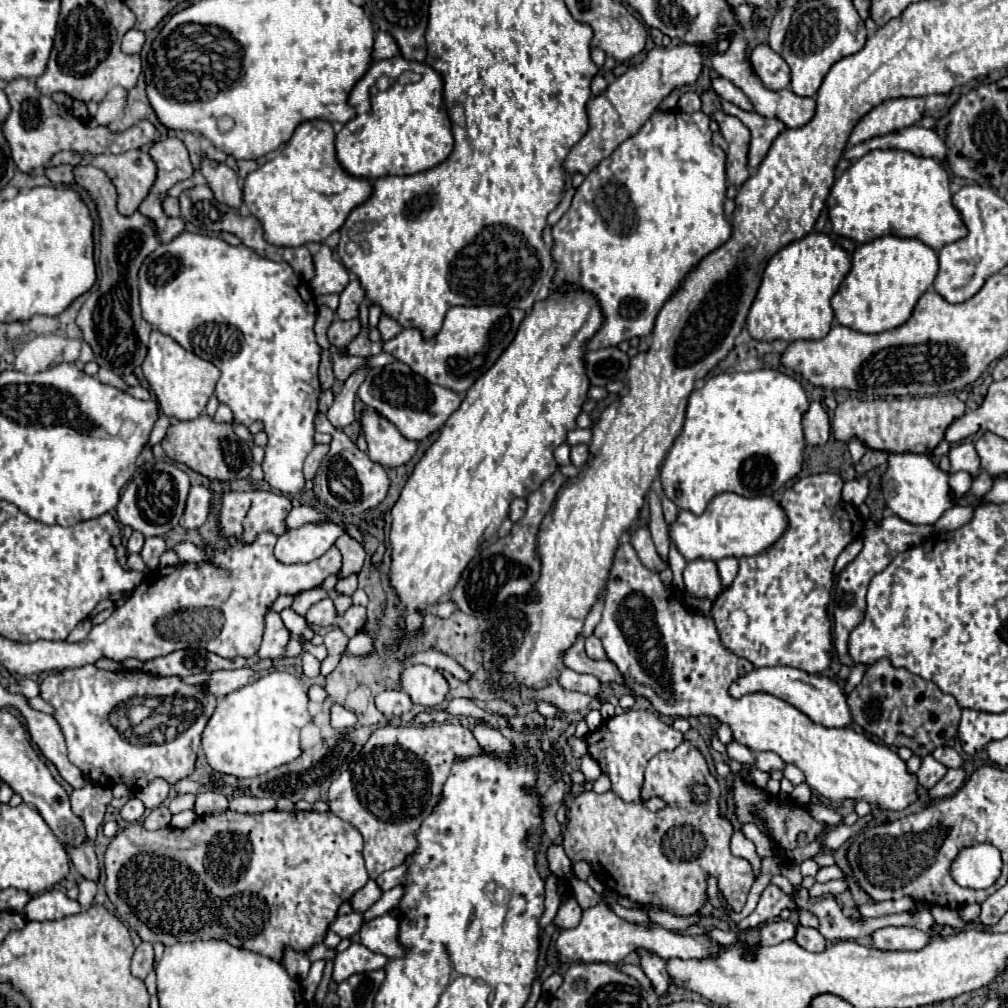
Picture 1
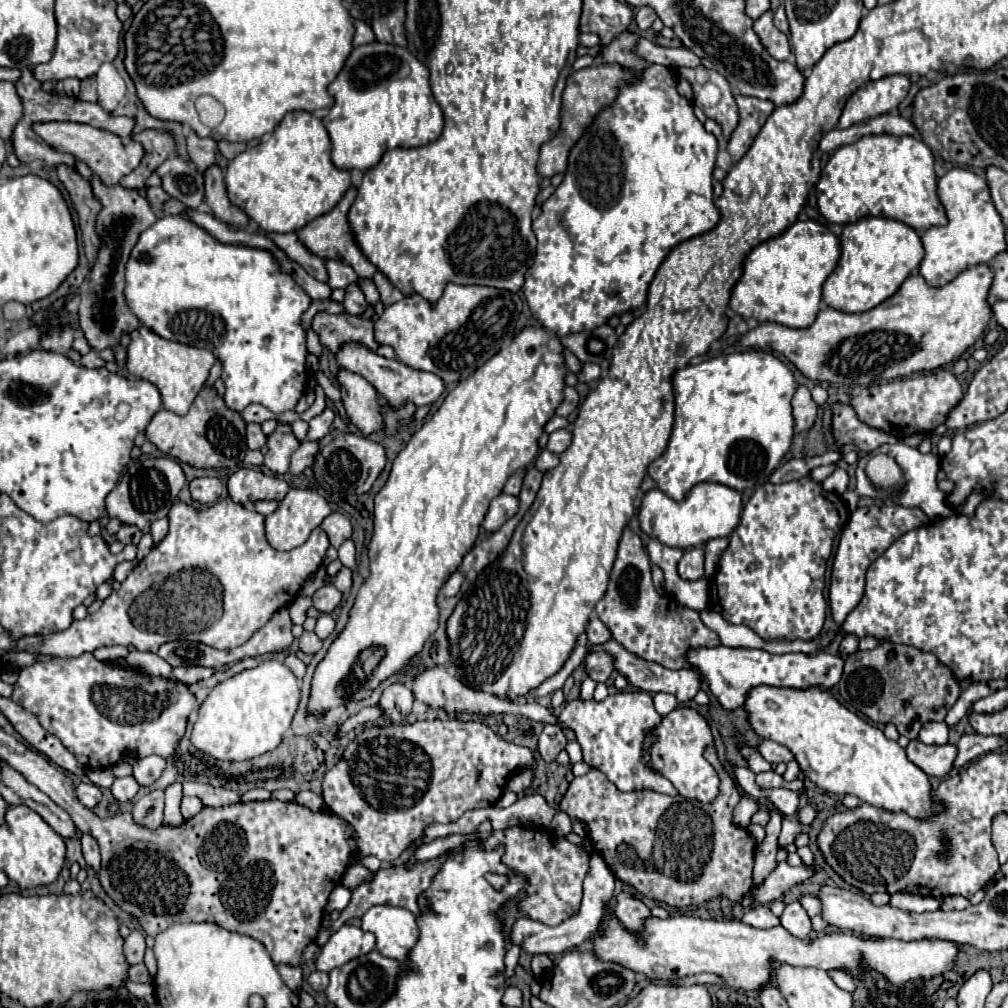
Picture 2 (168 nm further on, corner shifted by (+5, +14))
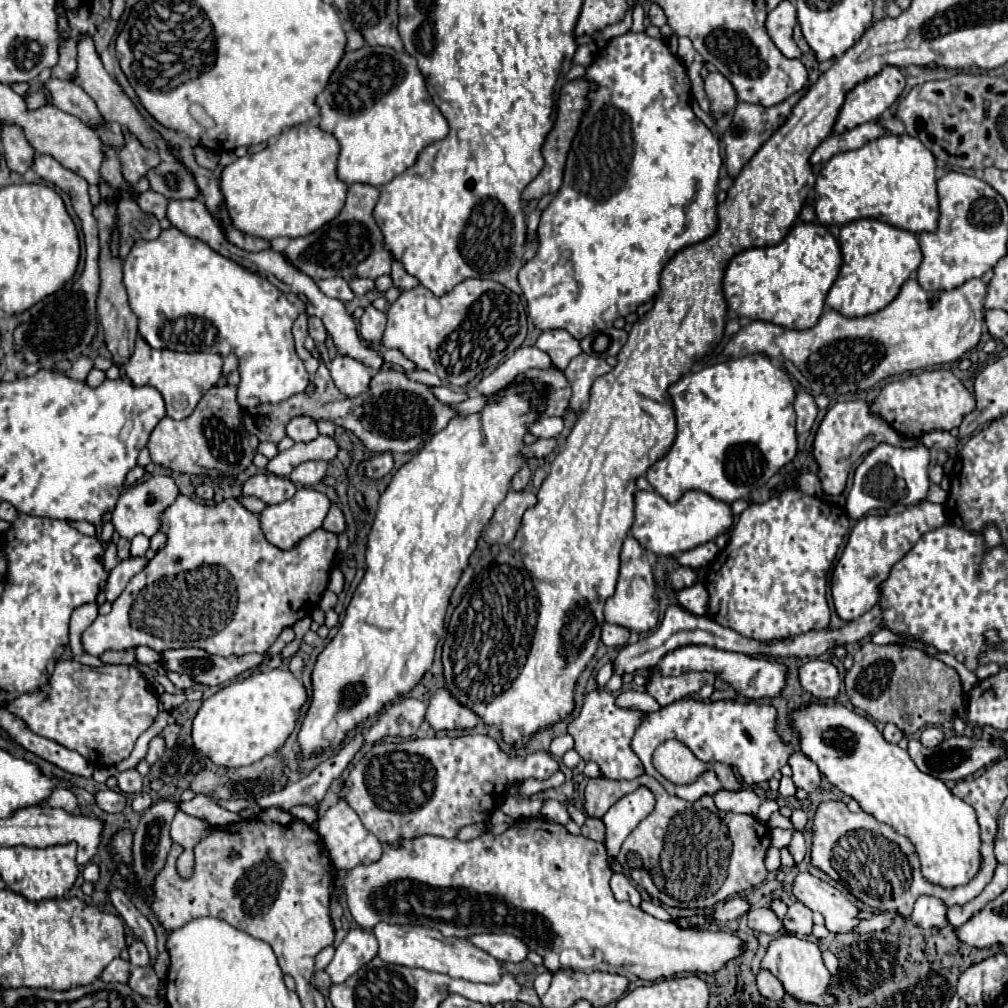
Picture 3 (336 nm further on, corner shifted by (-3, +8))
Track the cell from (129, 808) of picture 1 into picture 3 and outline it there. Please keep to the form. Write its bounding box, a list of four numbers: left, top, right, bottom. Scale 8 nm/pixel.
[116,768,142,794]

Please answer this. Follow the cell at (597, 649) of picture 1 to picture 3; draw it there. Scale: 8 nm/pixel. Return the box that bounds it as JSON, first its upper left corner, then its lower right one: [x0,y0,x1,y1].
[602,622,630,648]

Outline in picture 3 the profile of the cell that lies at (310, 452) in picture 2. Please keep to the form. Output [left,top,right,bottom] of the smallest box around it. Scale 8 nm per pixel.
[290,462,326,486]

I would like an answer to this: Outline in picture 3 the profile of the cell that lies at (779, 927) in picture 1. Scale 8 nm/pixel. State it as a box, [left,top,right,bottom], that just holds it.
[748,908,782,934]

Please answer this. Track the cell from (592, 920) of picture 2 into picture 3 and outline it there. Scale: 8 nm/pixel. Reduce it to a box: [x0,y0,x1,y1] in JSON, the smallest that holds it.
[468,934,528,962]

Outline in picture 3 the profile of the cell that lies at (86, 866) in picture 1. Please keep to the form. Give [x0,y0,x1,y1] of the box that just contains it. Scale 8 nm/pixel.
[48,786,78,812]

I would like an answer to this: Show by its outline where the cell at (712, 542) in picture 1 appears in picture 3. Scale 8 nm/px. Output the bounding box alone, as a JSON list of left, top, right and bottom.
[630,490,732,556]

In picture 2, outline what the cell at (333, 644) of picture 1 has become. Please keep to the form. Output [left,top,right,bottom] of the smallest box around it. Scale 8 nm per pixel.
[314,614,336,640]

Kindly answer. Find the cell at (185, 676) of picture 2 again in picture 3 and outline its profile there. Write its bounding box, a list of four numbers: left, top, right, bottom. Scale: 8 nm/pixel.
[166,672,194,690]

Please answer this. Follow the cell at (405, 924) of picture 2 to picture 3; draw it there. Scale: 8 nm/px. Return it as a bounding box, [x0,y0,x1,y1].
[374,922,506,984]

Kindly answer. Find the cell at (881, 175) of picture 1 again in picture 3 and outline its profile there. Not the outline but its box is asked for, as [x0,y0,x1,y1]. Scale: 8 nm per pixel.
[814,134,938,234]

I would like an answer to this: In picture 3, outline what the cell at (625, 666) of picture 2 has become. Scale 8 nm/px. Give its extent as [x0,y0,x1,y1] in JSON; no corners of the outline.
[646,670,716,706]

